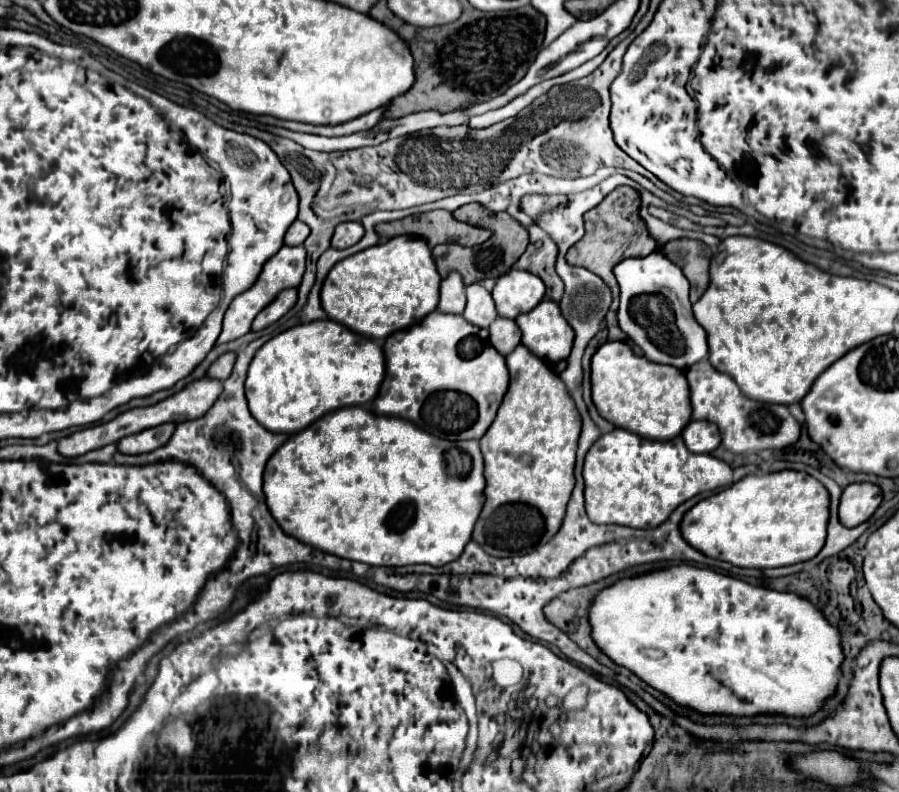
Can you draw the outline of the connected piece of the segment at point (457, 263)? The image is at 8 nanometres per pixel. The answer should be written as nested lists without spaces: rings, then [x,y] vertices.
[[[469,203],[469,205],[455,209],[453,217],[463,221],[463,223],[489,229],[493,235],[489,237],[489,241],[485,241],[477,247],[463,247],[463,245],[439,245],[439,247],[435,247],[433,259],[435,259],[437,271],[441,277],[445,277],[449,271],[457,269],[463,275],[465,285],[477,283],[477,281],[487,279],[487,277],[497,279],[503,273],[507,273],[515,265],[515,261],[523,255],[523,251],[527,249],[527,243],[529,243],[527,229],[523,225],[519,225],[515,219],[511,219],[511,215],[507,215],[507,213],[489,213],[479,203]]]

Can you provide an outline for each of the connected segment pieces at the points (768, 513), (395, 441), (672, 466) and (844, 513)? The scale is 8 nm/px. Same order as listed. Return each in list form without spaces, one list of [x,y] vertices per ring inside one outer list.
[[[777,471],[767,475],[745,475],[741,481],[723,489],[709,499],[699,501],[685,513],[681,531],[683,539],[713,559],[737,567],[783,567],[813,559],[825,545],[829,523],[829,491],[805,471]]]
[[[359,405],[331,411],[319,421],[315,421],[311,427],[307,427],[305,431],[291,435],[289,441],[285,441],[283,447],[279,447],[275,455],[271,455],[265,467],[265,475],[263,475],[263,493],[267,499],[267,507],[287,535],[293,535],[295,539],[319,551],[327,551],[343,559],[361,561],[367,565],[385,565],[385,567],[411,565],[411,563],[427,563],[433,567],[441,567],[445,563],[459,559],[465,545],[471,539],[475,521],[479,519],[479,513],[483,509],[483,503],[485,503],[483,491],[485,491],[485,477],[483,477],[483,455],[479,451],[479,441],[447,441],[427,431],[421,431],[411,421],[405,421],[399,417],[375,415],[373,411]]]
[[[613,429],[611,433],[601,435],[593,443],[593,447],[585,457],[583,477],[585,477],[585,507],[589,519],[593,523],[617,523],[635,529],[659,527],[671,515],[671,511],[675,511],[675,507],[679,507],[687,499],[705,491],[713,491],[721,485],[733,483],[733,471],[725,461],[713,455],[691,453],[681,437],[675,437],[671,441],[649,441],[627,429]]]
[[[853,483],[845,487],[839,503],[839,519],[847,527],[861,525],[867,521],[875,509],[881,505],[883,495],[879,485],[873,483]]]

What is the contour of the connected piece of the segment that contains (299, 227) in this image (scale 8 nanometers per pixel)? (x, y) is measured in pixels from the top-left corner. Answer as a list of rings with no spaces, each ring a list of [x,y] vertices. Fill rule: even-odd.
[[[295,221],[285,235],[285,245],[301,245],[307,237],[309,237],[309,227],[301,221]]]

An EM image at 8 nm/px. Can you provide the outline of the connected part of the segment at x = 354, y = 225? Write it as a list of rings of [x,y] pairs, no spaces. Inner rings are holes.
[[[349,221],[349,223],[341,223],[335,229],[335,235],[331,239],[331,247],[335,249],[345,249],[355,245],[359,239],[363,237],[363,225],[357,221]]]

